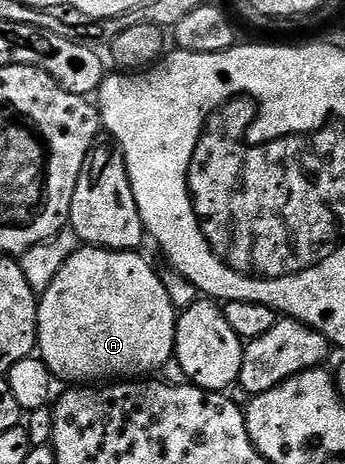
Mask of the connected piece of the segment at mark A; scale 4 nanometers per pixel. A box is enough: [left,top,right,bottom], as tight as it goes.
[37,247,179,383]

